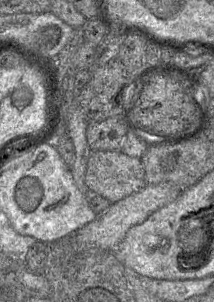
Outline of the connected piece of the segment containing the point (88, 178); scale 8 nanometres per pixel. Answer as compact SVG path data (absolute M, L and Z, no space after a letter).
M120 150L92 151L85 173L85 184L89 193L96 193L115 203L146 186L144 166L141 158L130 157Z

